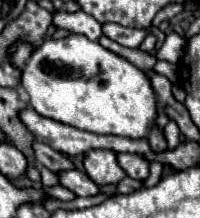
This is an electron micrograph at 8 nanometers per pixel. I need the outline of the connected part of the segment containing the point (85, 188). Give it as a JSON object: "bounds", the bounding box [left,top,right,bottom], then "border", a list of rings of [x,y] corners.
{"bounds":[58,171,98,197],"border":[[[64,171],[58,175],[60,177],[60,185],[70,189],[72,193],[76,193],[78,197],[94,197],[98,195],[98,185],[92,183],[92,179],[88,179],[88,175],[84,171]]]}

